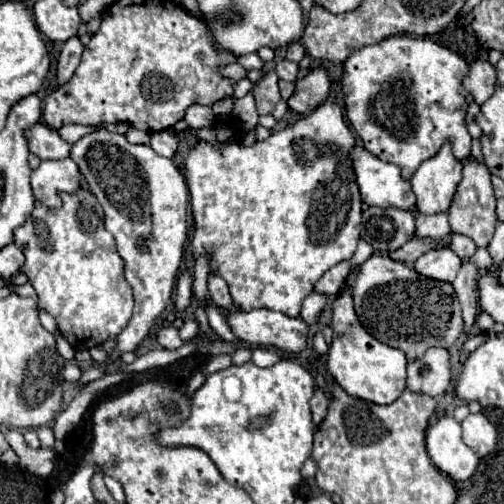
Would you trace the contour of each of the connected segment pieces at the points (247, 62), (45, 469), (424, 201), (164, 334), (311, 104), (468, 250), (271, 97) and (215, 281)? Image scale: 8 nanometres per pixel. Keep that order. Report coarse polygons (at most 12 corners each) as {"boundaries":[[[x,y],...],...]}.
{"boundaries":[[[257,53],[237,57],[237,63],[251,69],[263,69]],[[7,433],[21,467],[45,477],[53,471],[51,449],[31,449],[23,433]],[[449,143],[411,177],[421,215],[449,209],[461,161]],[[173,325],[157,331],[157,341],[165,349],[183,345],[179,331]],[[315,67],[297,81],[289,109],[311,113],[329,97],[329,75]],[[451,235],[459,257],[473,257],[477,245],[467,235]],[[275,71],[253,85],[259,115],[271,113],[281,99]],[[209,275],[209,301],[223,311],[233,307],[227,283]]]}

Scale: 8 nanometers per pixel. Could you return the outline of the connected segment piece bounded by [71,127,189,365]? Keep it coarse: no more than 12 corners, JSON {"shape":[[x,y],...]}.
{"shape":[[105,127],[71,145],[125,259],[121,361],[171,299],[189,189],[171,159]]}

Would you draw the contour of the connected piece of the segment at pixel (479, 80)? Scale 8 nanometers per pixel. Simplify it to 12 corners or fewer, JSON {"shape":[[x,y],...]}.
{"shape":[[473,61],[463,87],[479,105],[493,95],[495,67]]}

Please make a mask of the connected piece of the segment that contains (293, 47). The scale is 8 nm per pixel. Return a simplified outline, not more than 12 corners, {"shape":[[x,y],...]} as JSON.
{"shape":[[293,41],[287,47],[289,61],[299,63],[305,55],[301,41]]}

